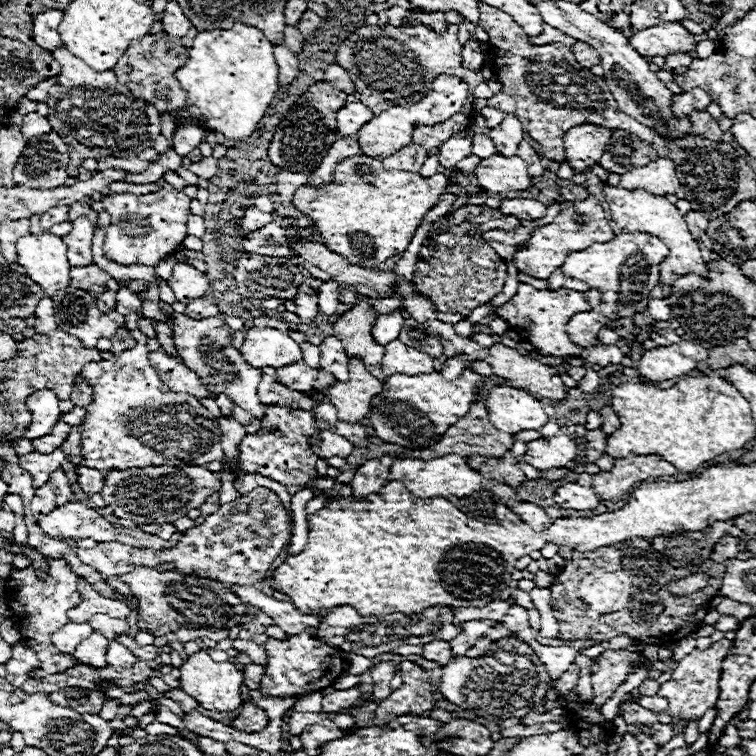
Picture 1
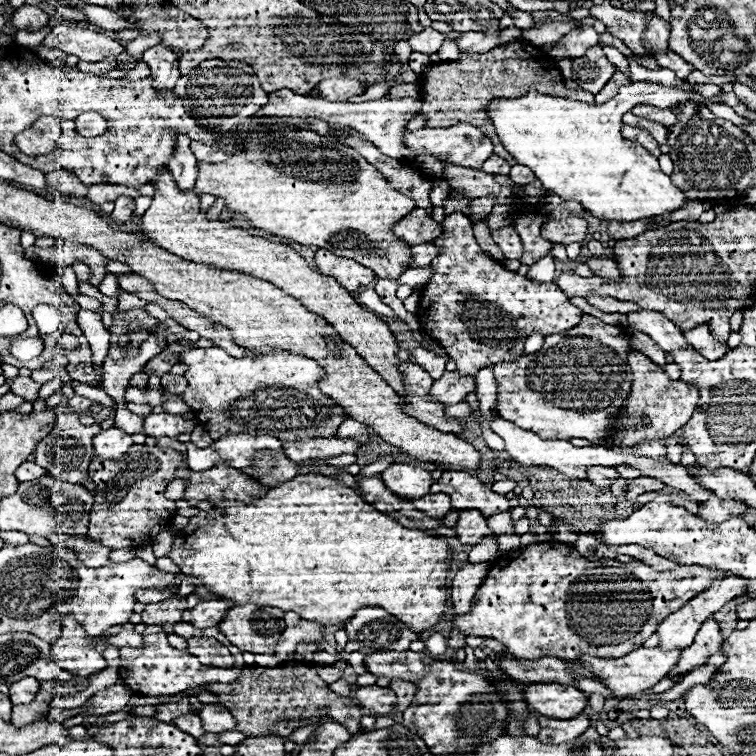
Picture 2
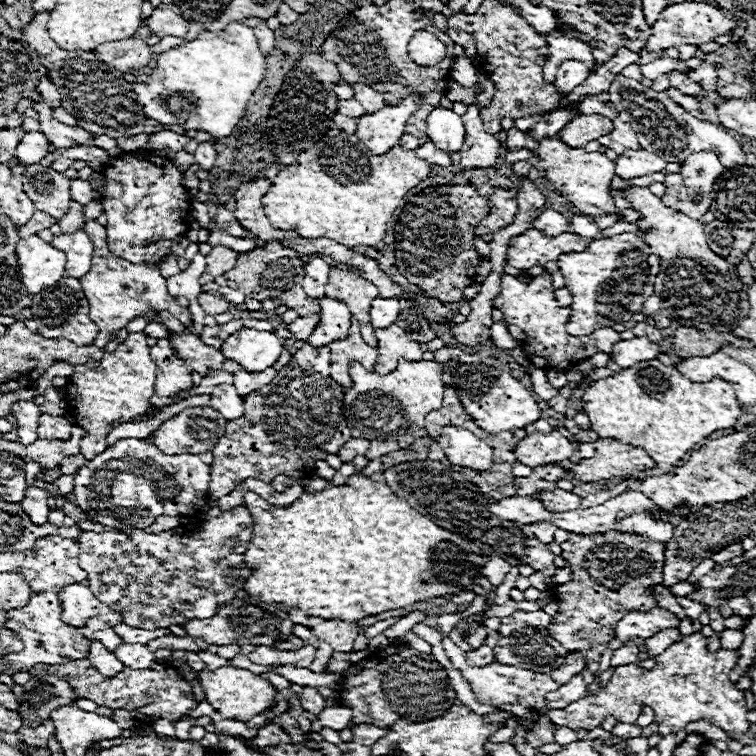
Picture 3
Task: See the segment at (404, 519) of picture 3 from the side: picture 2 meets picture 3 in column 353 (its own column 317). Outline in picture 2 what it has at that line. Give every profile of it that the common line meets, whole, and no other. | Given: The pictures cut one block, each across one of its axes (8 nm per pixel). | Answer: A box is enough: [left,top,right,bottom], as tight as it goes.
[166,474,452,632]

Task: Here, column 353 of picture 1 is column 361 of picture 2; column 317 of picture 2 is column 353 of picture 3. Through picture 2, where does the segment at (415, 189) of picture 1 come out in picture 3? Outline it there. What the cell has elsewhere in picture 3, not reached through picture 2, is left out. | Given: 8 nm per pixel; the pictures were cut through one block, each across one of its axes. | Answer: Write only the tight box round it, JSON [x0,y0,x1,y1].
[262,130,430,248]

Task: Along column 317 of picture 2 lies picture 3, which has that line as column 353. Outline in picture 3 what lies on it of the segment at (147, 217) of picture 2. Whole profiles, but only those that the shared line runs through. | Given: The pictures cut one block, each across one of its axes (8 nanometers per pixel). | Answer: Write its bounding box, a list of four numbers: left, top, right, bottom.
[326,266,378,346]

